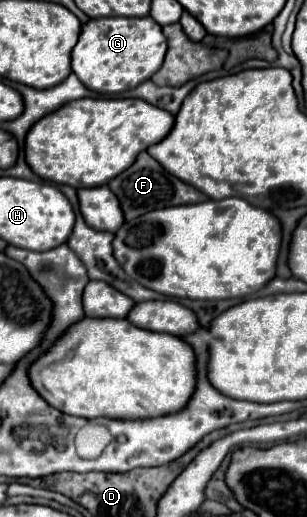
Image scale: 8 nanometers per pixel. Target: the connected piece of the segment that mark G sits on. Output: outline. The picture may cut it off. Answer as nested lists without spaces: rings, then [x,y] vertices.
[[[99,17],[83,25],[77,45],[73,47],[73,73],[87,85],[87,89],[117,95],[147,81],[163,63],[167,39],[159,25],[147,17]]]

